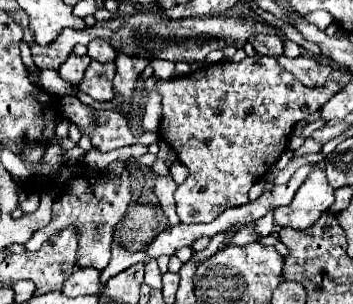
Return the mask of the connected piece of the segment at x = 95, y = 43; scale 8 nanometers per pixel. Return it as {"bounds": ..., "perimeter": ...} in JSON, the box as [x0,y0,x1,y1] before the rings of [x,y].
{"bounds":[87,37,115,63],"perimeter":[[[103,37],[93,39],[87,47],[89,47],[89,53],[87,53],[87,55],[89,55],[91,59],[97,59],[97,61],[101,61],[101,63],[115,59],[115,49],[111,49],[111,43],[109,43],[107,39],[103,39]]]}

